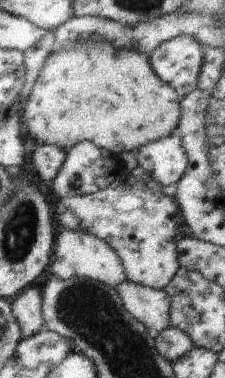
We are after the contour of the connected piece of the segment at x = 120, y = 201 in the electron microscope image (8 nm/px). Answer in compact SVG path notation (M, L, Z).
M138 166L125 178L125 182L121 186L117 186L117 188L107 187L88 195L59 199L53 215L56 229L85 231L87 234L100 238L119 255L129 281L152 289L164 290L180 267L177 258L175 234L177 234L180 225L184 221L176 200L167 196L162 188L160 184L153 181L151 176Z

